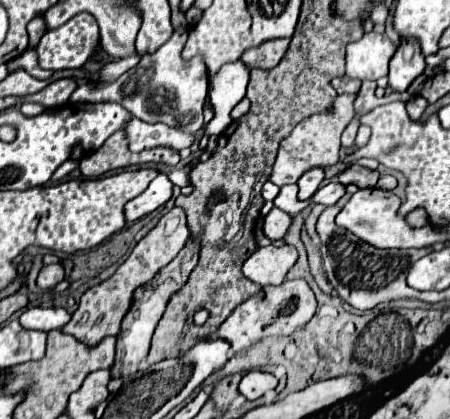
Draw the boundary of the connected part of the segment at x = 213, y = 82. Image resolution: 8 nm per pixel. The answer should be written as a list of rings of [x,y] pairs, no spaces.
[[[238,60],[224,64],[212,78],[210,78],[210,102],[214,108],[214,120],[210,120],[204,126],[206,136],[218,136],[222,134],[232,118],[230,112],[232,108],[246,96],[246,86],[248,86],[248,66]]]

